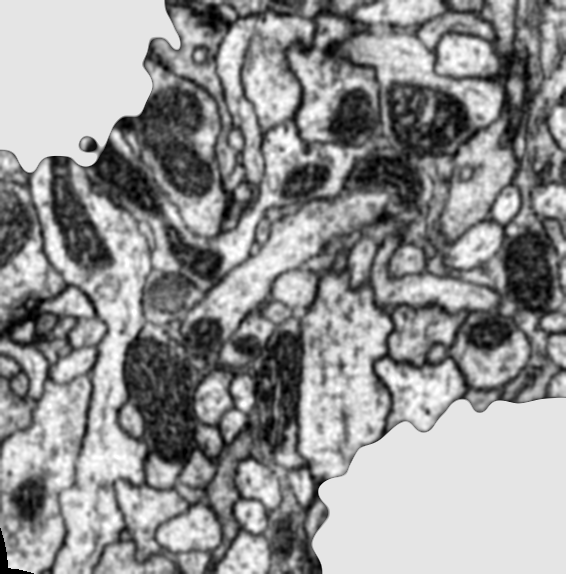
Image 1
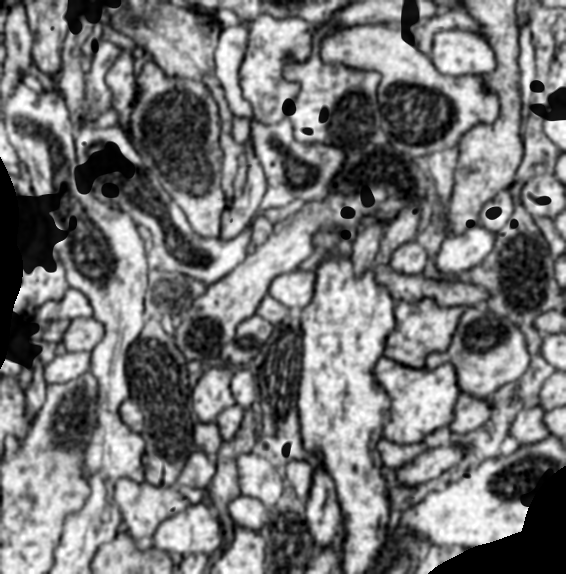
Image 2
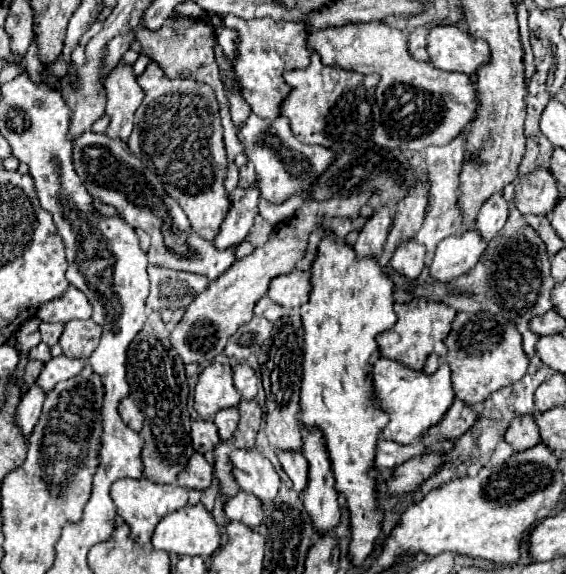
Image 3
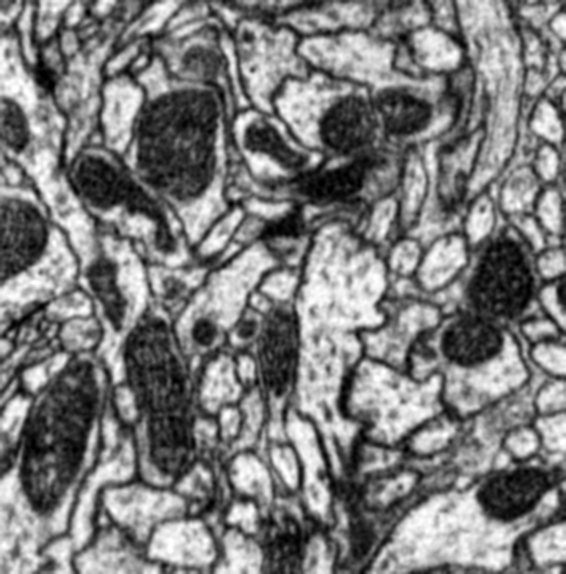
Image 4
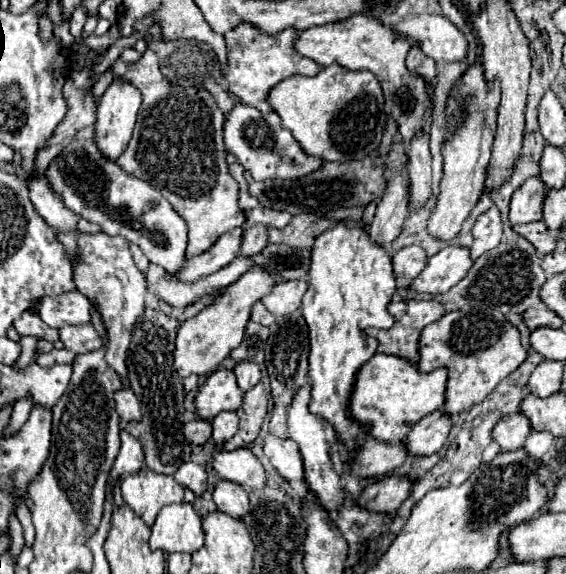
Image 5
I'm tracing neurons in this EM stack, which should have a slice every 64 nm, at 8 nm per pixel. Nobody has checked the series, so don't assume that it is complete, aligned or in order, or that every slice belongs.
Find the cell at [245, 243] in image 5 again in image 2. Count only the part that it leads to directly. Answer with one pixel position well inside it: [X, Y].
[262, 229]

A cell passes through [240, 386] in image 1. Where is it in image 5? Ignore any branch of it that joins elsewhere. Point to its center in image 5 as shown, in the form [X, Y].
[247, 373]

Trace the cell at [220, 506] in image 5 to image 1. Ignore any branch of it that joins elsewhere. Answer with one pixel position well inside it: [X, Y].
[251, 515]

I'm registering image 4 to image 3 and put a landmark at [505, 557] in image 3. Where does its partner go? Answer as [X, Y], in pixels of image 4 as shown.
[515, 560]

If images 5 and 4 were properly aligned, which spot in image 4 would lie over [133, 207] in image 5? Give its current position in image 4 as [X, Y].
[138, 211]

